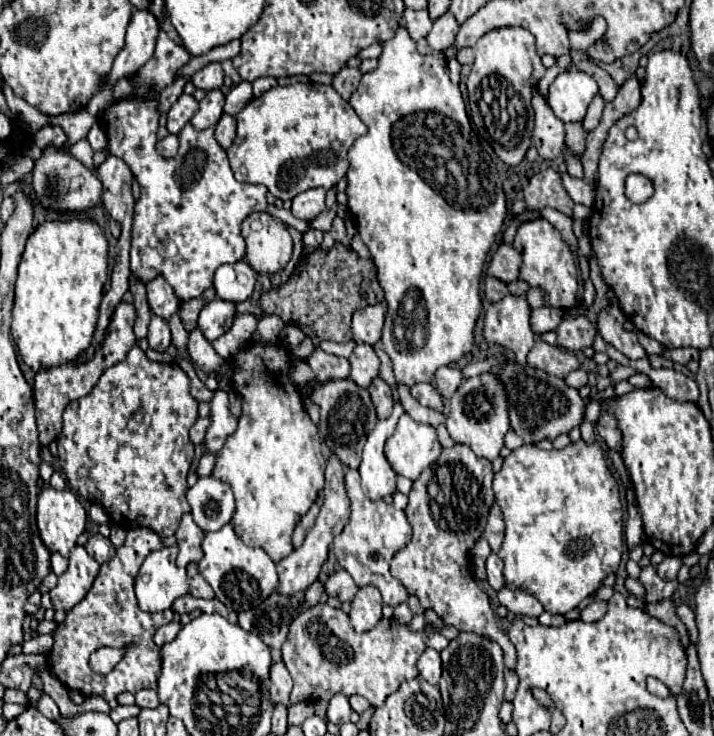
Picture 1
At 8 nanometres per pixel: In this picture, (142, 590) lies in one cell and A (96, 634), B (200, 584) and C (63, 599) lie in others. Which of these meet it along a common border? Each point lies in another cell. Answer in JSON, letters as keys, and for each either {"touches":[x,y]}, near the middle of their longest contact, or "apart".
{"A":{"touches":[134,588]},"B":{"touches":[187,580]},"C":"apart"}

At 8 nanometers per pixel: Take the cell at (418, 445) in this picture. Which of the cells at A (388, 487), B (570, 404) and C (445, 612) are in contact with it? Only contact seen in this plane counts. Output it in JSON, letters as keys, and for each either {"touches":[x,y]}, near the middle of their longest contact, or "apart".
{"A":{"touches":[384,446]},"B":"apart","C":{"touches":[429,465]}}

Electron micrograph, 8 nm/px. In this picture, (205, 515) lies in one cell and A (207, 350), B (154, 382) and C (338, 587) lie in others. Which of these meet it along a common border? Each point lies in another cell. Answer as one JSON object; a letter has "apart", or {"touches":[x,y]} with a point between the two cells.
{"A":"apart","B":{"touches":[187,501]},"C":"apart"}

